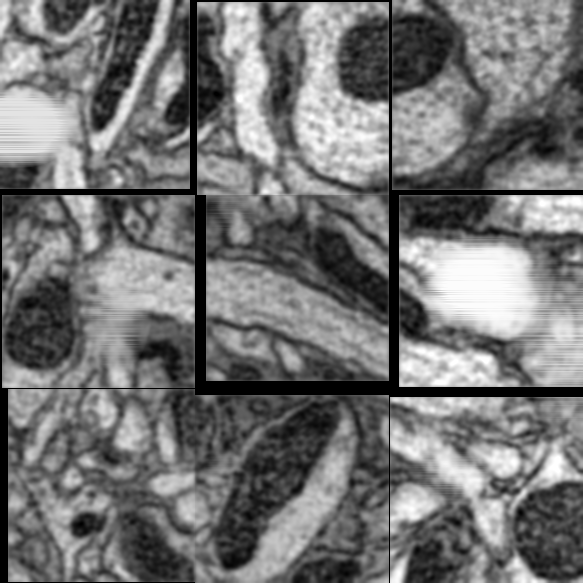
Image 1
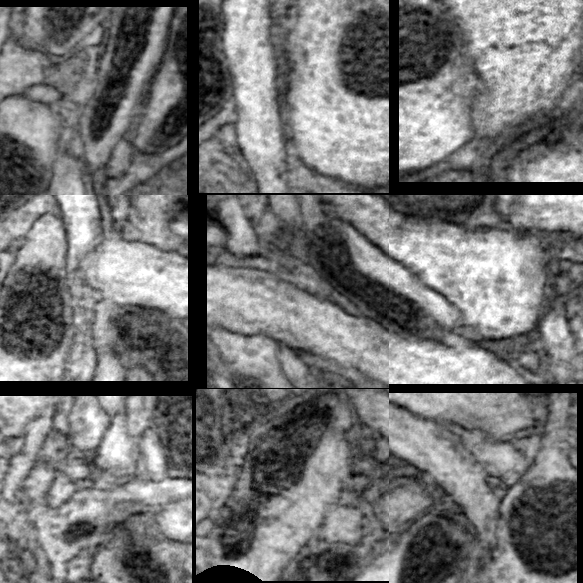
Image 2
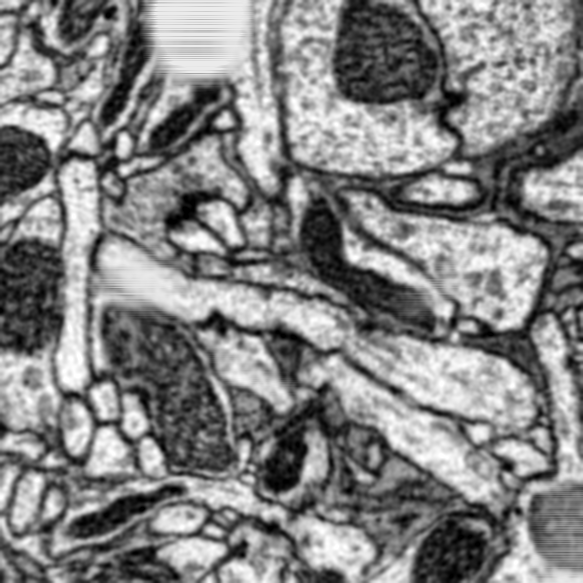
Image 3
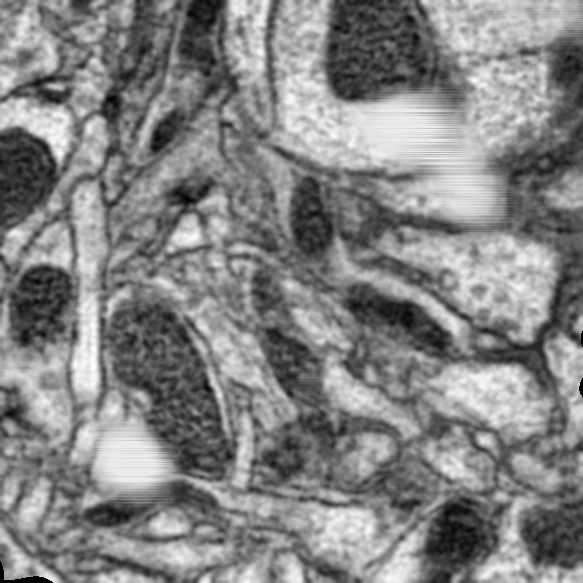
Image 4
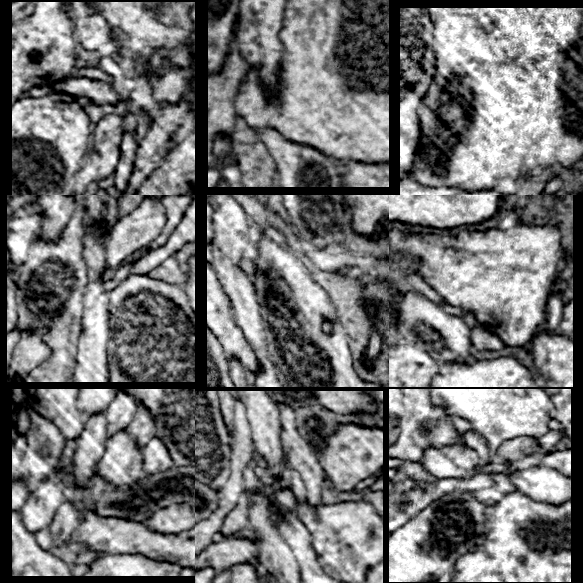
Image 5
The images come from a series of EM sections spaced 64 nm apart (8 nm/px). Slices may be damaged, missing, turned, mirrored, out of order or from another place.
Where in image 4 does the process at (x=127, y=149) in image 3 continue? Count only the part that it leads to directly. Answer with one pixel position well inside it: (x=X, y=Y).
(x=124, y=136)

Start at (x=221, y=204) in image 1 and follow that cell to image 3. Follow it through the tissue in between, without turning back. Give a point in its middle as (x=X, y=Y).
(x=154, y=199)

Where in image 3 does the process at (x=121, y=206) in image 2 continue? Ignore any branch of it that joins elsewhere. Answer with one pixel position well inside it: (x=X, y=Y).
(x=113, y=188)

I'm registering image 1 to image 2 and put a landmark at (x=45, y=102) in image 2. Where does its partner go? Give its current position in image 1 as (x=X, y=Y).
(x=47, y=90)

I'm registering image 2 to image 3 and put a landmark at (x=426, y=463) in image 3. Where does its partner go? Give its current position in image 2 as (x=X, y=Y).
(x=424, y=464)

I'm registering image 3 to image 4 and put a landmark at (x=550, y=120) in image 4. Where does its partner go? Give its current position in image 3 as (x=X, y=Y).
(x=547, y=122)

